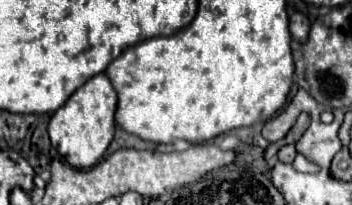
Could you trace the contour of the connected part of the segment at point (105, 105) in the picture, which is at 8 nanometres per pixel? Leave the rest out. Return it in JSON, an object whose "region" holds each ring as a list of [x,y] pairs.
{"region":[[[105,74],[93,76],[87,84],[75,90],[75,94],[51,116],[49,120],[51,144],[73,168],[95,166],[113,140],[115,110],[117,110],[117,92],[113,90],[109,78]]]}

